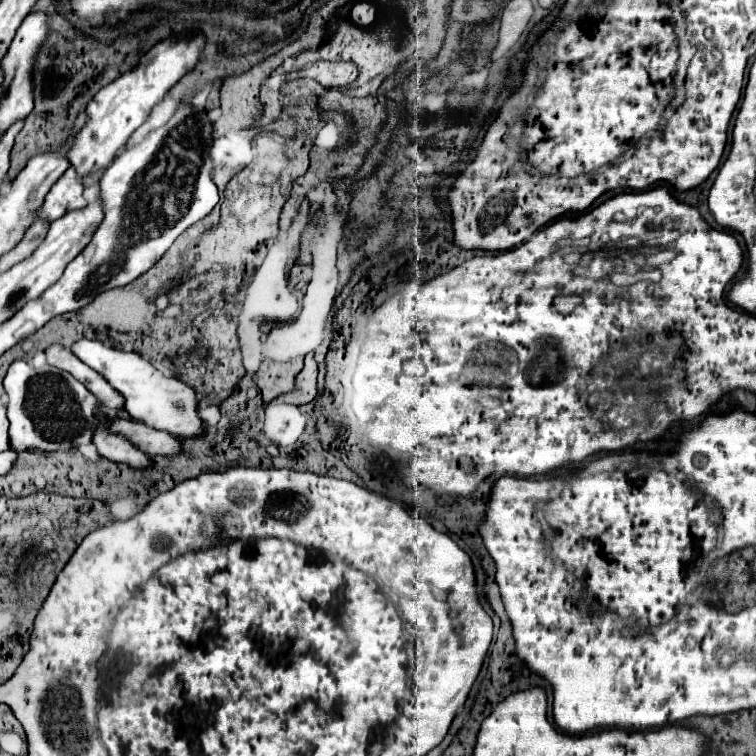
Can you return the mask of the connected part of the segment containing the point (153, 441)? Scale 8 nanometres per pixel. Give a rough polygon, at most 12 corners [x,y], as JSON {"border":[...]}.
{"border":[[111,416],[109,432],[145,454],[175,456],[179,440],[141,422]]}

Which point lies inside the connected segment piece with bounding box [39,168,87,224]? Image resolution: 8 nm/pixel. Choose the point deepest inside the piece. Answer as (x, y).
(67, 194)

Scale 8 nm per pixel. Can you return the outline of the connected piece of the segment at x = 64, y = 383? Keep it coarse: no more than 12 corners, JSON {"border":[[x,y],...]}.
{"border":[[9,366],[11,446],[91,444],[97,398],[67,372]]}

